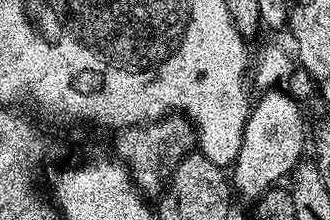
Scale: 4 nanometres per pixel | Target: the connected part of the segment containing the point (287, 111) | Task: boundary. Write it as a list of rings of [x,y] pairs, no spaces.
[[[274,86],[262,97],[255,99],[252,104],[252,111],[246,120],[244,126],[244,134],[242,135],[242,145],[240,146],[240,154],[234,160],[232,165],[232,188],[235,193],[238,192],[244,199],[249,202],[257,201],[258,197],[269,192],[279,182],[285,181],[290,173],[298,167],[303,159],[302,151],[307,151],[308,140],[306,144],[306,120],[302,117],[302,108],[289,96],[286,92],[281,92],[281,87]]]

